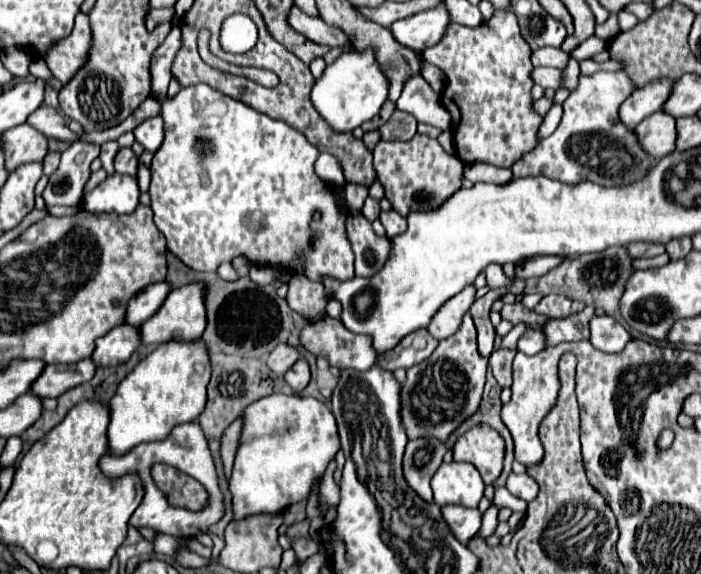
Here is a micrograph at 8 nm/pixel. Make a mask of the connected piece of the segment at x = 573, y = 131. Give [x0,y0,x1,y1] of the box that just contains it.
[514,71,656,187]

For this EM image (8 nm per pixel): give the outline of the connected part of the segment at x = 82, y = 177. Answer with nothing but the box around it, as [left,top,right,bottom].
[42,141,100,207]

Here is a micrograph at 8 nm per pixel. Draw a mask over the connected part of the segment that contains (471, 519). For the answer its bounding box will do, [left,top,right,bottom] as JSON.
[442,507,482,543]

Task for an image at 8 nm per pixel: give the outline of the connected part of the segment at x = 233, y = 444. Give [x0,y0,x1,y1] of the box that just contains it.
[222,419,242,477]

